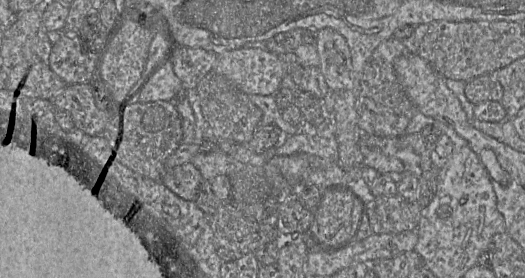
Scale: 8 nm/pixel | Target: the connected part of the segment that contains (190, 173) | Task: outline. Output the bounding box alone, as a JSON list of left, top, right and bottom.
[161,162,205,201]

